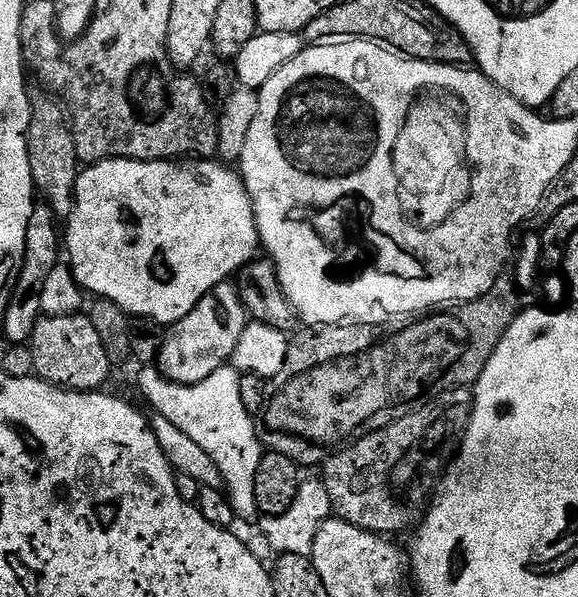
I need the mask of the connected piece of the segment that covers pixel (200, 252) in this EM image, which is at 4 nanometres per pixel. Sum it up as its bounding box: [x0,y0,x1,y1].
[64,158,260,324]

